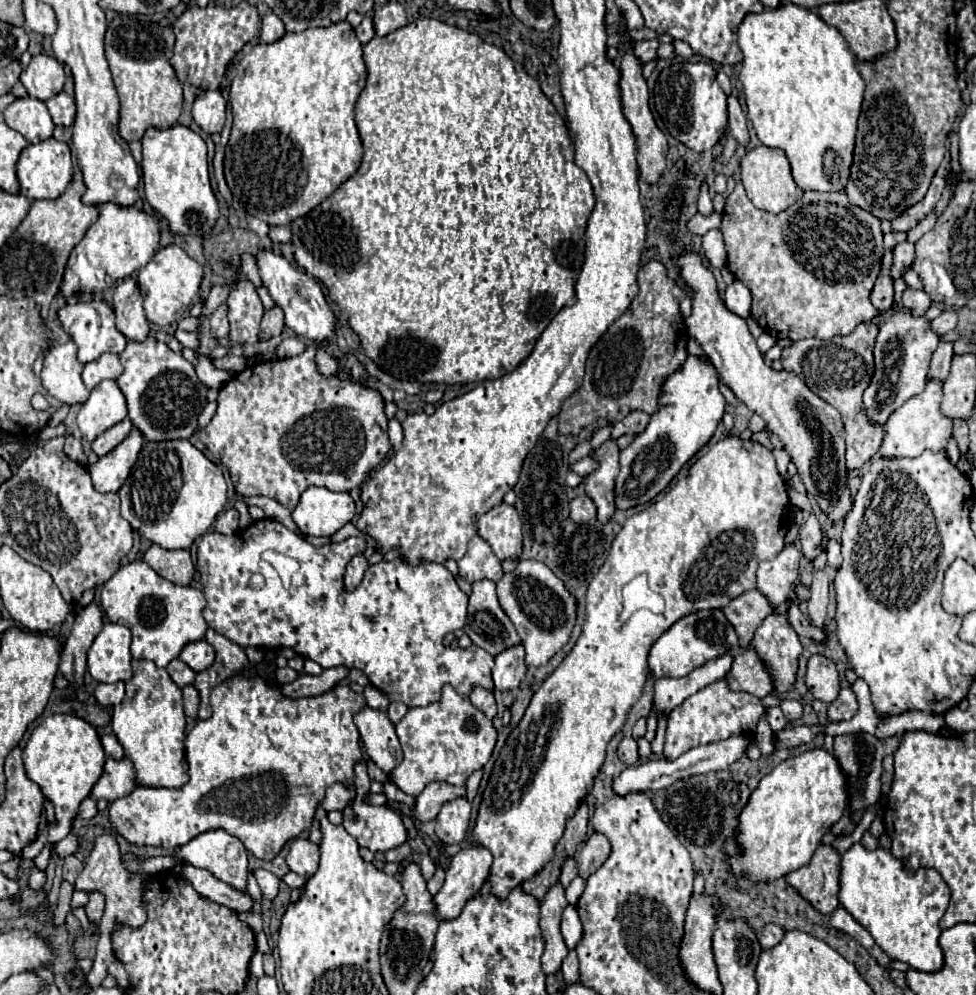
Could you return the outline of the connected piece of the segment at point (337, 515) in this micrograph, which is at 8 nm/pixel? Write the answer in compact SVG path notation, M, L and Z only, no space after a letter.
M308 487L292 517L304 535L330 537L356 515L354 499L326 487Z

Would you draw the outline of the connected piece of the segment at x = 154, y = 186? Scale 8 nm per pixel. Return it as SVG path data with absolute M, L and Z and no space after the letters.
M184 125L146 129L142 137L142 181L146 201L170 225L172 233L210 233L218 219L218 201L208 179L206 143Z

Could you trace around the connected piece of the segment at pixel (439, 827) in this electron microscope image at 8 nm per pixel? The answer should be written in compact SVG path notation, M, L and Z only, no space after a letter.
M466 797L452 799L450 803L444 803L438 817L436 817L436 835L440 841L452 845L460 843L466 835L470 821L470 803Z

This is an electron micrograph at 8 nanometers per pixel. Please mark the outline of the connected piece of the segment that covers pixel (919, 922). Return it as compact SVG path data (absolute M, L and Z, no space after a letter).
M854 843L842 855L840 905L874 937L876 945L890 957L918 971L938 971L944 965L938 937L942 915L950 903L950 889L934 869L908 873L900 859L882 847L868 851Z

